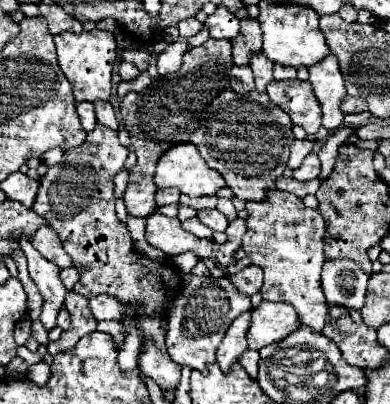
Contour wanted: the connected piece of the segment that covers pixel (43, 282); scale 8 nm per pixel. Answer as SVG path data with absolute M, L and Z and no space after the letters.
M21 236L19 238L19 246L25 252L25 258L29 262L29 274L35 282L35 286L39 288L41 296L43 296L43 312L41 312L41 322L47 330L53 330L57 326L57 312L63 306L67 288L61 284L59 278L59 268L53 262L47 262L31 244L31 238Z

